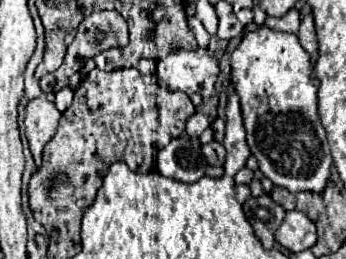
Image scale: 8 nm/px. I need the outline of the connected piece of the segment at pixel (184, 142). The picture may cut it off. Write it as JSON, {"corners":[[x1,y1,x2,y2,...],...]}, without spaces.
{"corners":[[186,135,172,139,156,157,158,173,184,183,194,183,204,177,206,167,208,163,202,155,200,141]]}

